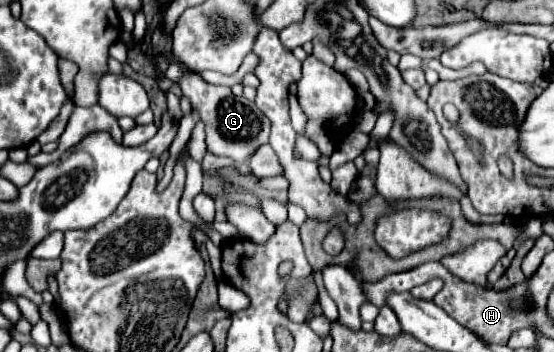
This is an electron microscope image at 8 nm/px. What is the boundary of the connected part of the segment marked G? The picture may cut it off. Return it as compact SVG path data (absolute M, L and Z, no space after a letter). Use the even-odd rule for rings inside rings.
M190 73L178 83L184 97L188 97L192 109L198 111L200 121L206 125L206 145L212 153L232 157L236 163L246 163L246 159L250 159L250 155L254 155L254 151L262 147L262 143L268 143L270 119L266 119L266 115L258 111L254 101L232 95L230 87L208 85L198 77L198 73Z

